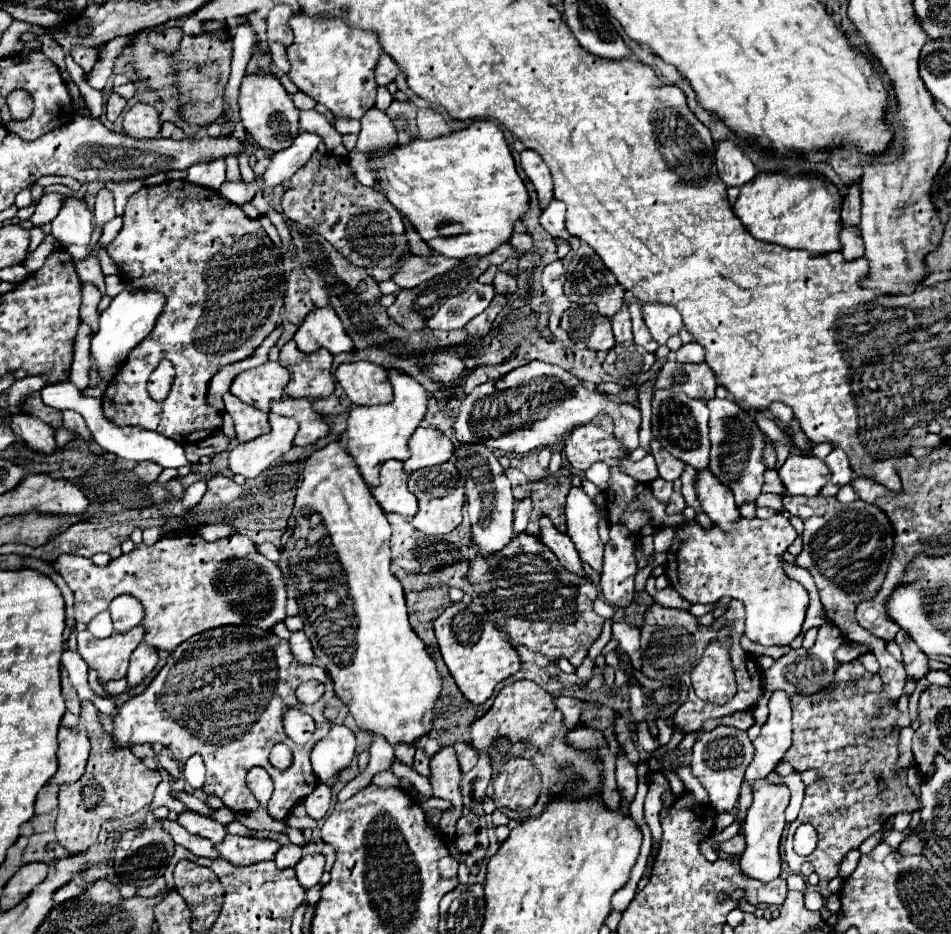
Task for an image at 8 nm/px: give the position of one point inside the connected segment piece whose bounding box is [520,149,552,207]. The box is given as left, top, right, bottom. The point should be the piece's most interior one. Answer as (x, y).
(534, 167)

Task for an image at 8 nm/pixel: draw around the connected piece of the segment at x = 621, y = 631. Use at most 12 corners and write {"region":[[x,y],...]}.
{"region":[[628,623],[612,625],[612,639],[640,671],[638,629]]}

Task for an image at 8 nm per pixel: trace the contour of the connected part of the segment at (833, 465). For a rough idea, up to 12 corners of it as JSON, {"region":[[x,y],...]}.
{"region":[[842,449],[826,457],[830,479],[820,491],[832,497],[852,481],[852,467]]}

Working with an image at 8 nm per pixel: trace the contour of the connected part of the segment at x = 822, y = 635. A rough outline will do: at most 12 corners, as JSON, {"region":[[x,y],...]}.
{"region":[[834,623],[818,629],[814,643],[820,659],[830,659],[844,637]]}

